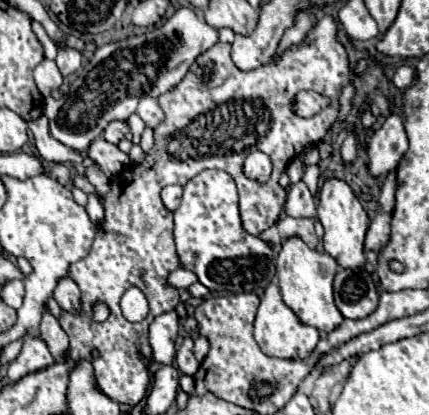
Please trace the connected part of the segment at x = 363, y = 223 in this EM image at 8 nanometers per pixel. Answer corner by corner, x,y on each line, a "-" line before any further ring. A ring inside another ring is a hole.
326,180
318,196
318,220
324,226
324,252
330,254
340,268
364,268
366,252
364,240
370,226
370,218
350,186
342,180

